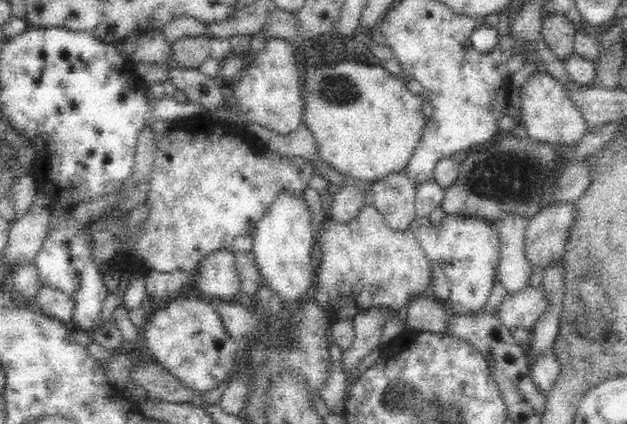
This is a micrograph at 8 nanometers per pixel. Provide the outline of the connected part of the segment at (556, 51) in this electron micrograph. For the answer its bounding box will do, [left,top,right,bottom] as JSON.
[542,14,578,64]

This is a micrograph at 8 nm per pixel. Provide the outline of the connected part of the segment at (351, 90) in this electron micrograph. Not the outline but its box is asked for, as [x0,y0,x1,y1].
[300,60,426,182]

